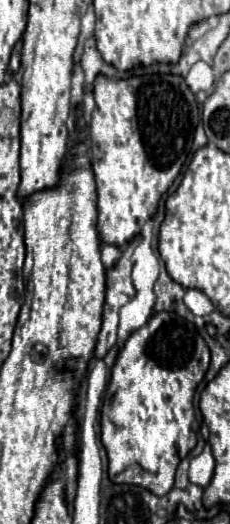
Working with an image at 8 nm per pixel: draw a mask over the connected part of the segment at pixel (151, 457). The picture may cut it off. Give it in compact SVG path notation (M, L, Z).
M159 311L129 335L111 371L109 389L101 407L101 441L109 457L109 477L117 483L143 485L157 495L169 493L179 461L189 453L189 433L195 419L193 395L209 367L209 349L193 323L175 311Z

